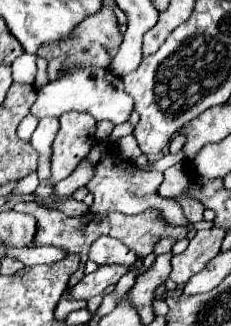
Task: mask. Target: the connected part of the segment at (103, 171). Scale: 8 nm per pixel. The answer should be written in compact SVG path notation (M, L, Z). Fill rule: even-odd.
M113 148L105 150L97 168L95 168L95 176L89 182L89 192L95 196L95 202L91 206L91 212L95 214L103 214L103 212L121 212L121 214L139 214L143 210L149 208L157 208L163 212L165 220L173 226L189 226L189 220L185 220L181 206L175 198L161 198L157 188L163 182L163 172L139 172L137 168L133 168L133 164L123 162L117 152Z

